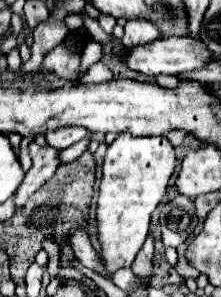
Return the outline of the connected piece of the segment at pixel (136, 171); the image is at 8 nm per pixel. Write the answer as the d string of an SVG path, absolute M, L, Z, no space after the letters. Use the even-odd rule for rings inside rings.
M118 136L106 150L102 164L100 196L96 204L96 224L100 242L100 262L108 276L118 268L132 266L138 250L142 248L150 218L162 196L166 194L168 180L174 174L176 156L172 144L164 136Z

